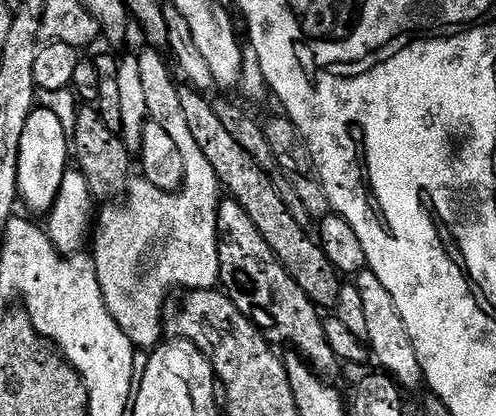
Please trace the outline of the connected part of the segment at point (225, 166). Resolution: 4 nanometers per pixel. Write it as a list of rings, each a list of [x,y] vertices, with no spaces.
[[[181,86],[178,99],[182,102],[182,111],[190,126],[190,134],[194,134],[194,142],[198,142],[202,155],[214,166],[214,174],[220,179],[220,187],[231,199],[236,200],[246,214],[250,214],[250,222],[258,226],[258,234],[266,238],[266,246],[274,250],[278,262],[302,286],[302,290],[311,298],[313,304],[321,310],[335,309],[338,302],[338,290],[342,283],[341,273],[330,266],[330,258],[319,246],[315,239],[307,236],[306,228],[294,220],[286,208],[278,191],[275,190],[271,178],[265,174],[258,163],[242,150],[233,137],[222,126],[215,113],[213,101],[203,92],[197,92],[191,86]]]

